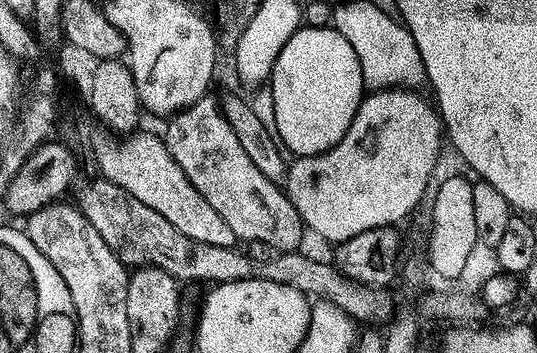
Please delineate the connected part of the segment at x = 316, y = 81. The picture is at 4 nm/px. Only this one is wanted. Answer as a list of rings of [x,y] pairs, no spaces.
[[[305,25],[279,51],[267,89],[273,92],[271,125],[280,144],[297,157],[310,157],[343,139],[367,86],[355,50],[337,29]]]

